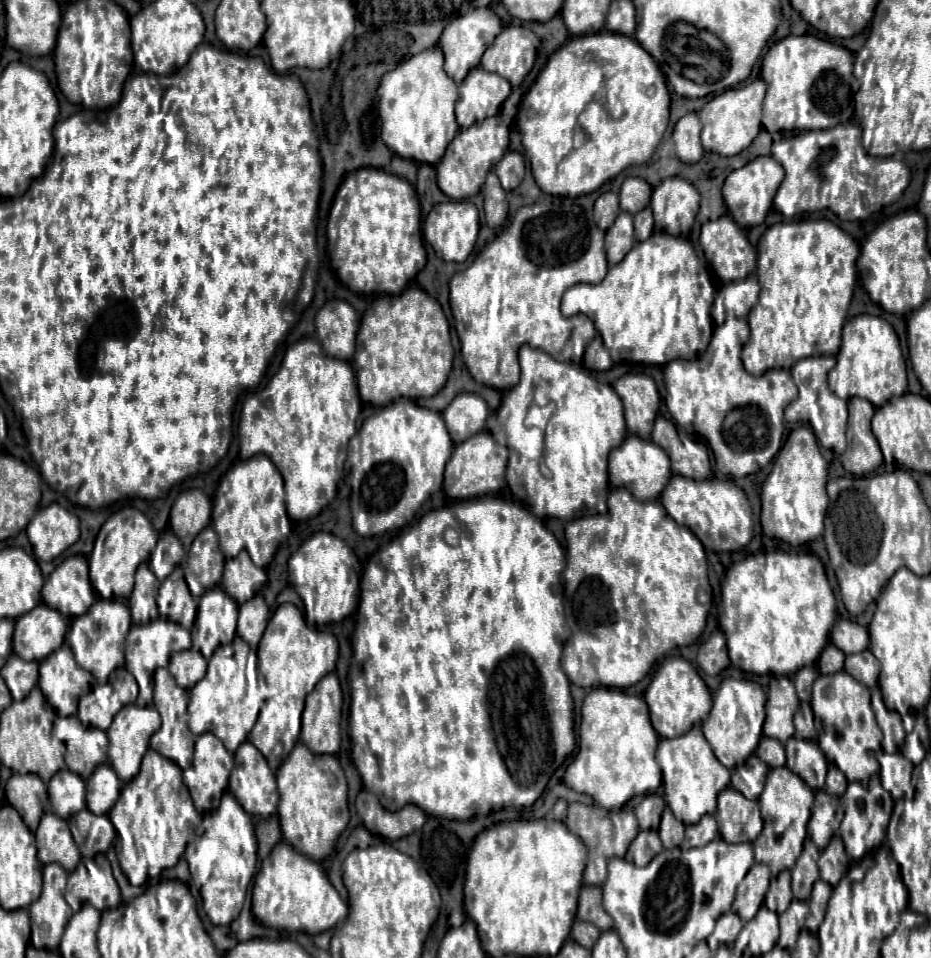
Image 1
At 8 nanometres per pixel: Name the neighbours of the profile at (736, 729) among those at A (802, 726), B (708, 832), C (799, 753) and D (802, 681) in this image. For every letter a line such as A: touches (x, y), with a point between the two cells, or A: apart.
A: apart
B: apart
C: apart
D: apart

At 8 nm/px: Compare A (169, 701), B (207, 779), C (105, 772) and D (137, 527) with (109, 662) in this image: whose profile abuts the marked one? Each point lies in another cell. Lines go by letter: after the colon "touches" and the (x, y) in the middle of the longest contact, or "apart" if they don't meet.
A: apart
B: apart
C: apart
D: touches (111, 598)

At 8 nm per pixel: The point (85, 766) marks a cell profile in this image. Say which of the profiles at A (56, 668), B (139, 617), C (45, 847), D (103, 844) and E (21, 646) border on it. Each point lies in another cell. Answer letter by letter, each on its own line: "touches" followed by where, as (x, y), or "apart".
A: touches (65, 716)
B: apart
C: apart
D: apart
E: apart

